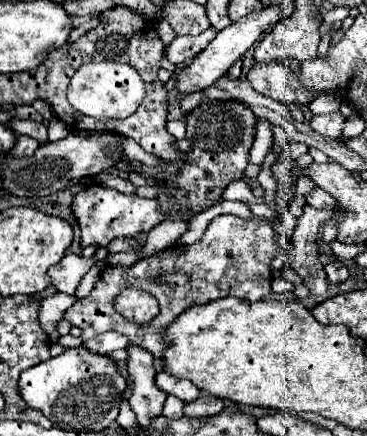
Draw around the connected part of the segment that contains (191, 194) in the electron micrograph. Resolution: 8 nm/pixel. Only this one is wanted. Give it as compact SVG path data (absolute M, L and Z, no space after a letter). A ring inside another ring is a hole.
M204 98L198 108L190 110L184 116L184 122L186 122L186 138L190 140L192 148L186 152L178 170L166 174L164 178L152 180L152 184L160 186L156 200L158 200L160 212L164 216L174 214L174 212L178 212L182 216L186 216L186 214L196 216L198 212L202 212L222 200L222 192L226 190L226 186L244 176L244 170L250 162L248 152L250 152L254 136L256 136L258 118L250 110L250 106L244 102ZM170 188L184 190L186 202L184 204L174 202L168 194Z

